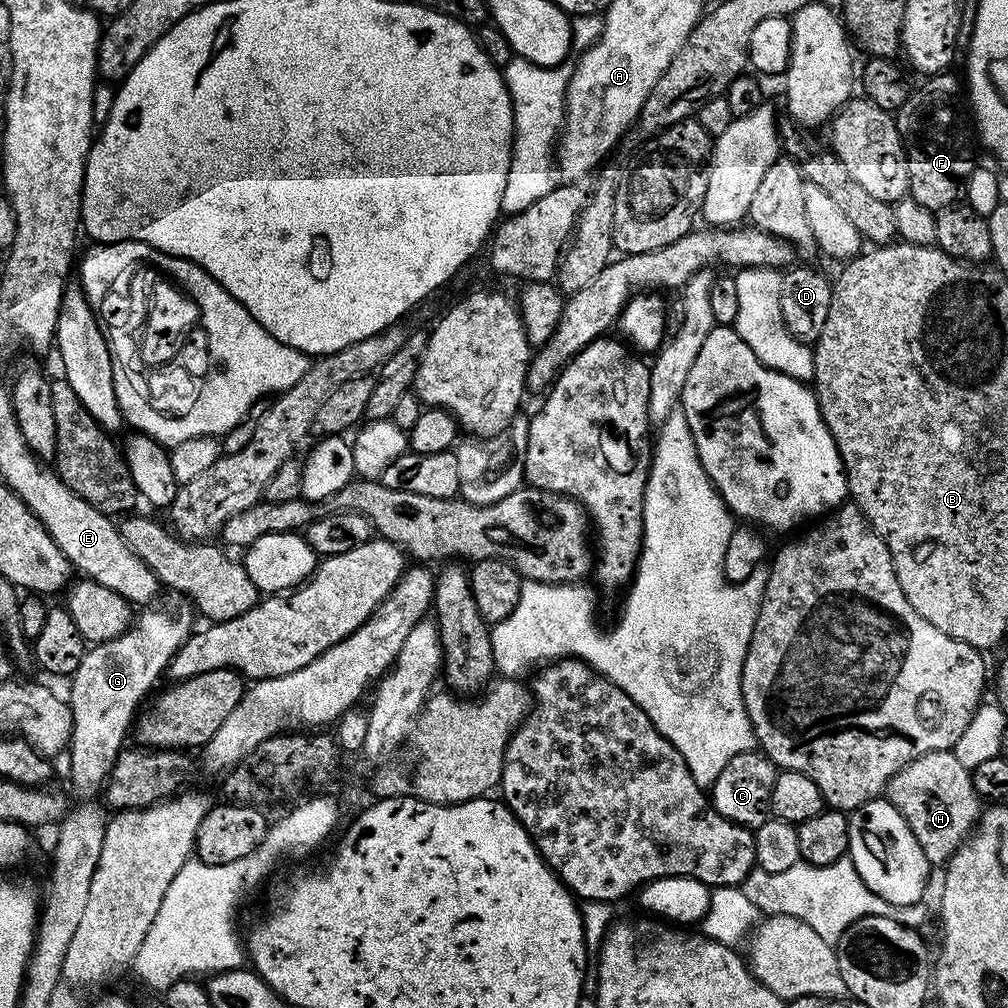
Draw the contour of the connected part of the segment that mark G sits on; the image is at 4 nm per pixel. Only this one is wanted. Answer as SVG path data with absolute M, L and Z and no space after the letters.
M155 608L145 609L145 612L141 617L137 617L134 626L129 627L129 629L122 633L116 639L107 640L105 643L95 644L89 647L83 656L82 662L79 663L78 670L73 673L70 683L70 694L68 694L69 708L72 712L72 735L68 738L68 751L70 750L70 790L73 796L80 802L90 802L97 798L99 792L104 788L104 783L107 781L108 777L111 776L114 765L116 765L116 760L123 749L122 742L126 736L126 732L130 730L133 718L135 717L137 711L138 702L147 694L148 690L153 686L154 682L165 673L168 665L180 649L183 647L185 641L188 640L192 633L192 626L190 626L189 618L182 614L180 616L174 616L164 610L154 610Z

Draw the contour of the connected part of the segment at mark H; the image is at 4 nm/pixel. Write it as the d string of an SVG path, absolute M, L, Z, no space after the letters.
M952 750L922 754L922 758L902 766L902 770L888 777L886 799L902 814L914 838L918 838L918 846L922 846L922 854L926 854L928 863L932 866L947 865L949 858L960 849L964 839L975 829L976 821L980 819L982 811L982 801L972 785L970 769L962 766L962 762L958 762L955 751Z

